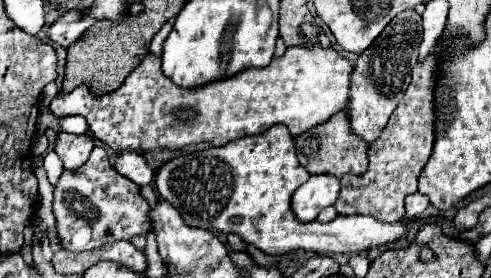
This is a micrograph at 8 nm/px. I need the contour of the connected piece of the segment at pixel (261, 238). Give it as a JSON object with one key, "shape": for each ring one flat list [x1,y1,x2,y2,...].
{"shape":[[271,126,257,136,171,158,157,170,155,186,159,196,177,208,187,226,215,230,225,236,239,234,243,242,253,244,265,254,285,254,299,248,315,254,353,254,387,246,407,234,409,218,389,224,371,216,337,216,329,224,301,224,291,212,289,202,307,178,309,172,297,160,289,130,285,126]]}

